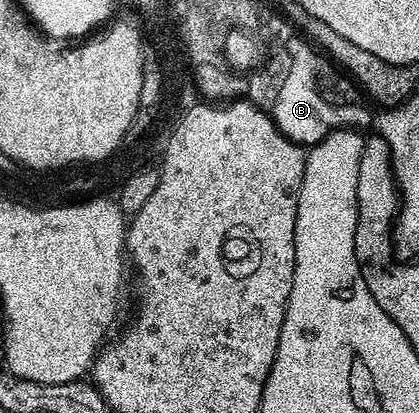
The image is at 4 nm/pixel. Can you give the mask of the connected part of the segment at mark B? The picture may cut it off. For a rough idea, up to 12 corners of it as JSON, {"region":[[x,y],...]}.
{"region":[[302,37],[277,104],[278,128],[318,144],[368,127],[358,85],[331,76]]}

